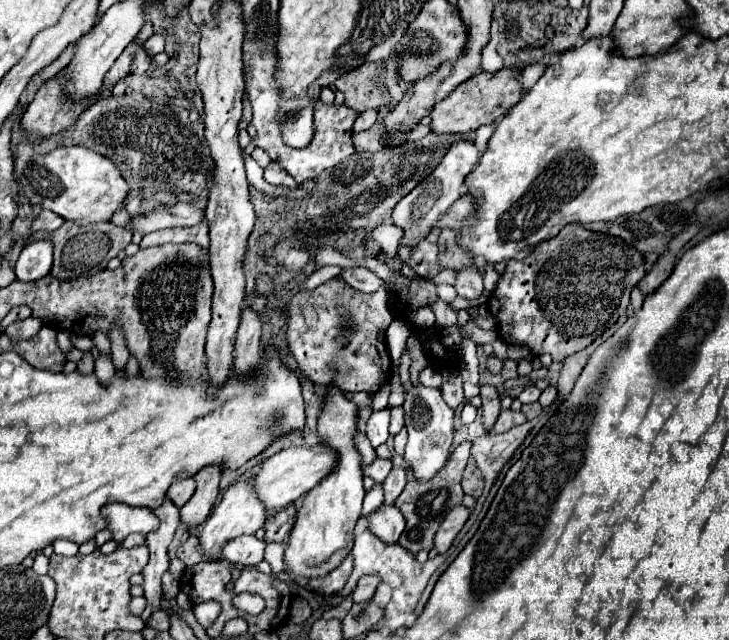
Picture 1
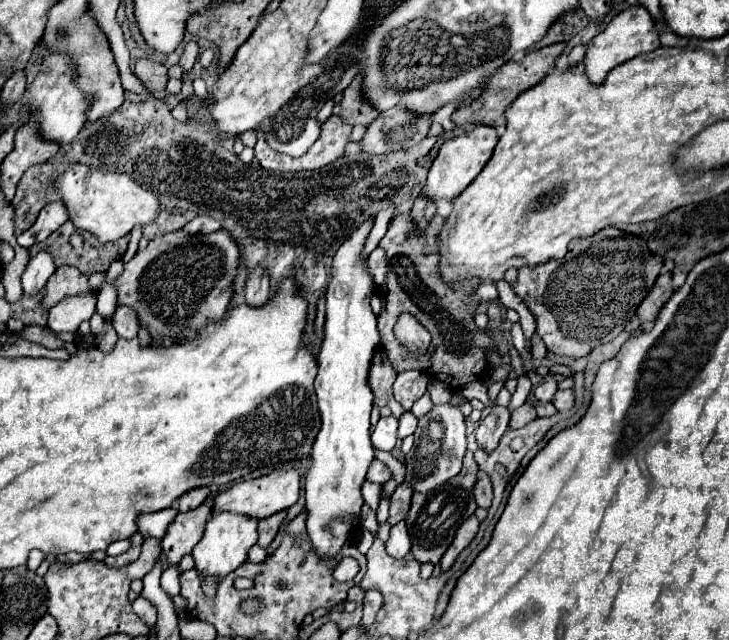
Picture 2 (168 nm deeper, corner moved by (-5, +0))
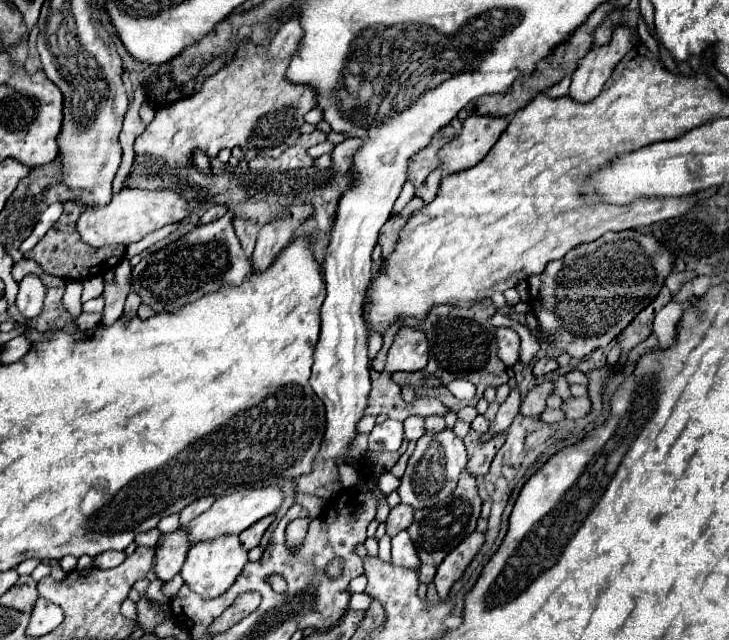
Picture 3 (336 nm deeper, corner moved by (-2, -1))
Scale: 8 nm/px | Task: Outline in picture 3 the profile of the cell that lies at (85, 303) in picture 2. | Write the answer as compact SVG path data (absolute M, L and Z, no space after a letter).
M102 277L86 279L86 281L84 281L84 291L82 291L82 303L100 297L100 295L102 295L102 289L104 289L104 279L102 279Z

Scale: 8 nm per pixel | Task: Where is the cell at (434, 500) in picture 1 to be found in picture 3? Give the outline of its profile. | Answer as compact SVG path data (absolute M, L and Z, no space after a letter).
M462 471L454 493L452 493L450 501L444 507L414 511L414 521L412 521L412 525L406 531L410 533L410 539L414 541L418 557L420 557L420 567L418 567L420 581L430 583L434 579L434 575L436 575L438 565L444 561L444 557L466 535L470 535L476 529L476 519L480 517L480 507L482 507L482 499L480 499L478 489L476 489L476 479L468 471Z

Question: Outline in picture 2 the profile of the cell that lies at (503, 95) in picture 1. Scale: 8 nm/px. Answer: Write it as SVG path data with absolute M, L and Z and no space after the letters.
M559 42L559 44L551 44L551 46L545 46L541 50L533 50L533 52L527 52L525 58L521 62L507 62L505 66L501 66L497 70L497 74L487 82L483 94L469 106L461 106L457 108L457 112L453 114L453 122L457 126L465 126L465 124L487 124L487 126L503 126L505 124L505 108L525 90L533 88L537 82L541 82L549 68L555 64L555 60L563 54L567 42Z

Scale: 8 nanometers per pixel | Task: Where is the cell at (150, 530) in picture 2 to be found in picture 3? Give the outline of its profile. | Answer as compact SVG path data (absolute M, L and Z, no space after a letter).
M168 515L168 517L160 519L160 523L158 523L158 531L160 531L160 533L172 533L172 531L176 531L178 527L180 527L178 515Z

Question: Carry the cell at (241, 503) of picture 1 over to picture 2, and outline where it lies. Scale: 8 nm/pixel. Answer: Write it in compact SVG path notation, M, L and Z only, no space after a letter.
M231 512L213 514L213 518L205 526L203 538L199 540L199 544L193 550L195 568L199 572L201 588L207 596L207 600L211 600L215 596L215 590L217 590L217 584L221 582L221 578L231 574L233 570L237 570L247 560L249 548L255 542L257 542L257 520L255 518L241 516L241 514L231 514Z

